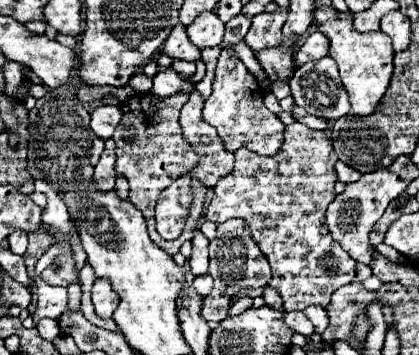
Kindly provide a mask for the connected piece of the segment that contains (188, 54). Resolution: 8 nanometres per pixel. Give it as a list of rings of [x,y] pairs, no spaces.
[[[177,23],[177,27],[171,29],[171,35],[163,43],[163,53],[169,55],[169,57],[173,57],[173,59],[185,59],[185,61],[197,61],[197,59],[201,59],[199,47],[195,47],[189,41],[189,37],[185,33],[185,27],[181,23]]]

